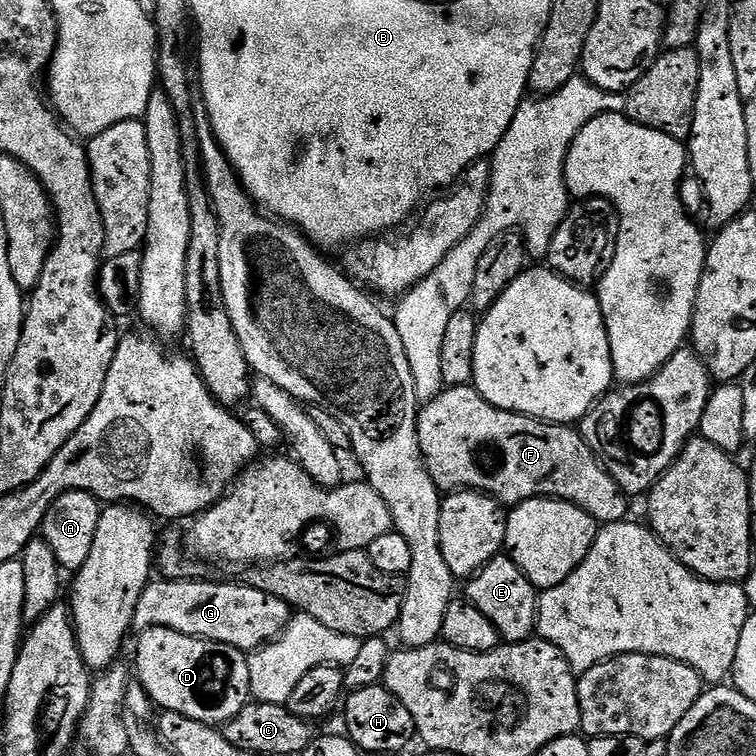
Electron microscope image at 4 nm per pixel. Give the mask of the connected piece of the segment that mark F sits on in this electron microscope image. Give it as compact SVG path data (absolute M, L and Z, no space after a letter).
M445 387L436 395L436 397L427 401L427 403L419 409L416 418L416 433L418 434L418 442L420 443L420 452L424 455L424 465L426 466L426 470L430 474L430 478L434 478L436 487L440 489L441 493L451 494L461 490L483 492L484 495L494 497L499 504L505 506L515 506L522 502L526 502L527 500L538 500L541 498L565 500L571 504L578 505L582 510L586 510L586 514L590 514L601 525L617 524L618 521L625 519L625 517L629 515L629 497L625 496L624 493L620 491L620 488L614 482L612 475L604 469L599 458L593 454L592 448L575 427L566 424L550 424L547 420L535 420L533 416L523 416L517 412L507 412L506 410L502 410L498 406L486 402L486 398L482 398L482 394L478 394L475 387Z

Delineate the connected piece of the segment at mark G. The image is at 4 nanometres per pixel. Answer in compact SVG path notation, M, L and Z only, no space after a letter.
M153 579L144 587L142 598L138 598L132 619L133 629L141 633L151 628L169 628L178 630L178 634L213 640L251 654L280 637L292 621L294 609L274 594L266 594L247 582L215 584L204 579Z

